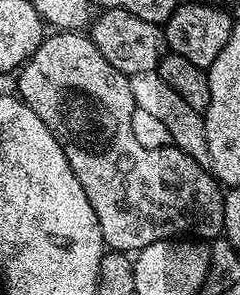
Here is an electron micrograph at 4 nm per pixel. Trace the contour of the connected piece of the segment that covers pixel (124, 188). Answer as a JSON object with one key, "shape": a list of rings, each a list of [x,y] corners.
{"shape":[[[55,31],[44,36],[37,51],[17,73],[17,93],[23,102],[49,127],[53,139],[61,143],[81,191],[97,215],[103,244],[108,250],[130,254],[158,241],[169,241],[190,235],[195,239],[214,239],[223,231],[224,190],[204,162],[195,161],[176,145],[141,147],[133,136],[133,111],[136,103],[131,79],[117,71],[105,55],[91,42],[90,36],[79,31]]]}

